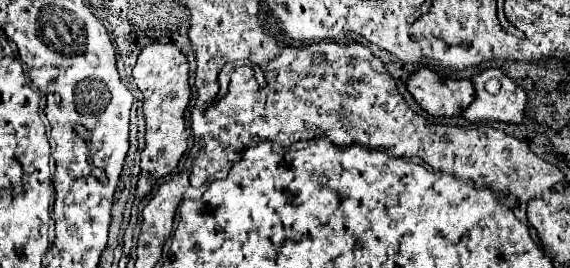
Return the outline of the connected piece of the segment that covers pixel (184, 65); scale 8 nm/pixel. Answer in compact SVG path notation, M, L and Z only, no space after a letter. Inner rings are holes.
M148 44L132 70L134 82L144 96L144 118L146 118L146 148L140 156L140 178L136 188L136 202L152 192L154 182L162 174L172 174L188 146L188 134L184 126L184 110L190 100L188 86L188 60L174 44Z

